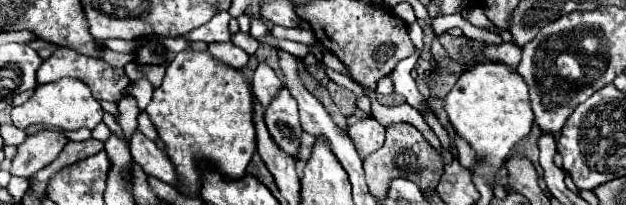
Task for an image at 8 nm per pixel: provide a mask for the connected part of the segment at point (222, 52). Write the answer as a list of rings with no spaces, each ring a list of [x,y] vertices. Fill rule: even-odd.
[[[208,43],[208,53],[234,69],[242,69],[248,63],[248,53],[234,43]]]

